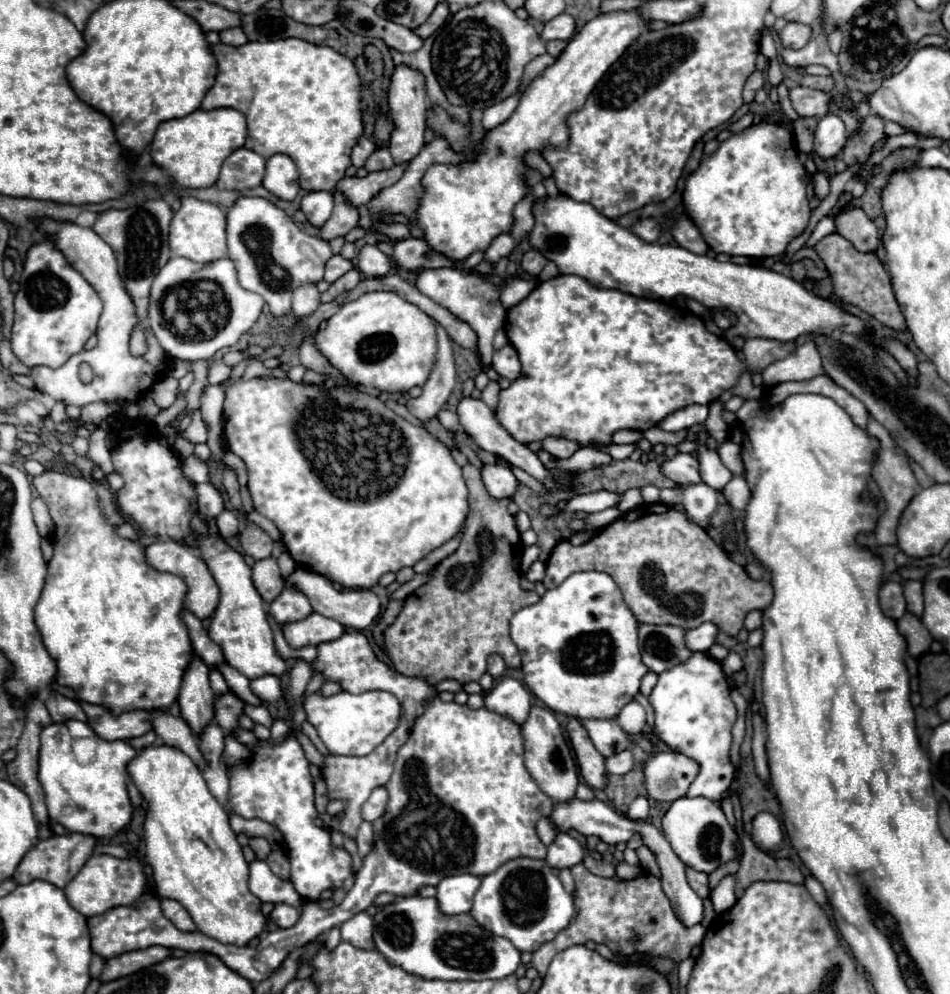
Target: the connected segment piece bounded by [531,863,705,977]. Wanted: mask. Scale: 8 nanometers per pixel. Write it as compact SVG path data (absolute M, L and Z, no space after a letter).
M583 863L573 865L571 875L577 885L575 889L577 915L567 929L563 929L553 941L545 943L541 949L533 953L531 967L537 969L539 977L545 977L547 965L559 951L565 951L571 945L587 941L605 943L611 951L619 955L653 955L653 957L667 957L677 963L687 959L695 945L701 945L705 937L705 927L681 925L681 921L673 913L667 895L661 889L661 879L657 879L655 875L645 873L631 881L621 881L621 879L617 881L593 875L591 871L585 869Z

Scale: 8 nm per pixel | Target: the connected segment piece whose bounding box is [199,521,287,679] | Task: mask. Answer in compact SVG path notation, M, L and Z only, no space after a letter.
M209 521L207 527L209 537L199 537L199 549L221 591L219 607L215 609L213 621L209 625L209 637L223 649L227 663L243 675L247 675L249 679L257 679L263 675L281 677L283 673L287 673L287 661L275 649L273 633L265 617L265 603L251 581L251 567L245 565L243 555L239 555L223 543L223 539L217 533L215 521Z

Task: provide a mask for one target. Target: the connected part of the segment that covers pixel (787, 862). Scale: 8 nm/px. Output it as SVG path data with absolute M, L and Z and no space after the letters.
M730 789L728 795L732 799L736 829L741 837L743 845L743 857L741 867L737 871L737 889L735 895L741 897L743 891L755 883L755 881L791 881L791 883L803 883L803 875L799 867L791 859L779 859L771 857L755 847L749 833L745 833L742 821L742 807L738 794Z

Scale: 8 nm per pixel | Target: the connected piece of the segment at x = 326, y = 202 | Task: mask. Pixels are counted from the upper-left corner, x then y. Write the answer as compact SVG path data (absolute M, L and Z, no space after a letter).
M311 191L301 201L301 211L305 213L307 221L321 229L325 221L331 217L333 211L333 195L329 191Z

